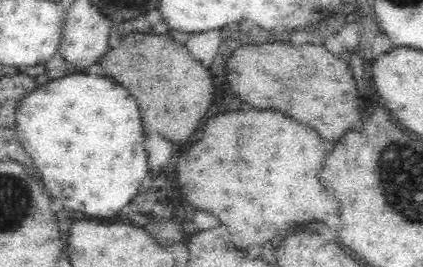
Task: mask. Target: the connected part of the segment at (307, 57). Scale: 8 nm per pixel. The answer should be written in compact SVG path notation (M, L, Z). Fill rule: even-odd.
M284 41L242 43L226 59L226 79L232 91L256 109L278 109L312 127L320 137L336 141L346 129L359 127L356 85L347 63L334 57L324 45L290 45Z

